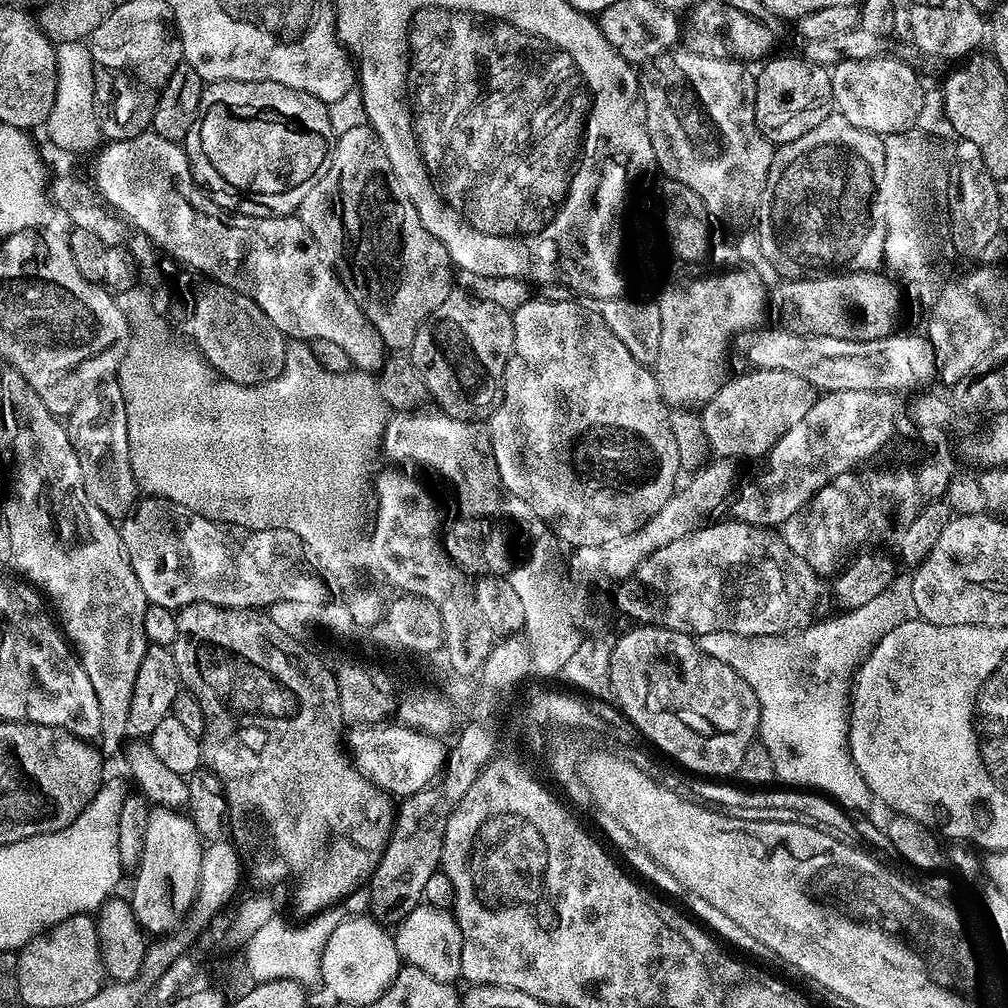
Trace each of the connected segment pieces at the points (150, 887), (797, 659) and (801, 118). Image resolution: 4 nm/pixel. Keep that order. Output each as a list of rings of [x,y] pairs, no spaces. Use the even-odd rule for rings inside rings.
[[[156,806],[147,813],[144,826],[144,841],[140,851],[140,862],[134,869],[136,877],[132,880],[132,896],[130,895],[130,905],[136,923],[140,925],[145,933],[168,934],[173,931],[176,919],[189,911],[193,903],[197,889],[197,859],[198,852],[192,849],[194,832],[189,821],[180,817],[179,811],[163,806]]]
[[[900,574],[892,581],[889,588],[884,590],[882,594],[870,598],[870,602],[866,602],[866,606],[858,606],[851,609],[850,614],[840,614],[834,620],[826,620],[822,624],[819,622],[813,623],[811,626],[797,630],[791,634],[779,636],[743,636],[742,634],[730,634],[729,632],[715,632],[714,634],[702,634],[698,638],[701,651],[710,658],[717,660],[730,667],[748,684],[750,690],[755,694],[756,701],[759,704],[759,727],[758,740],[769,754],[769,762],[775,772],[775,779],[785,780],[785,785],[795,786],[800,790],[815,790],[817,793],[823,794],[830,800],[836,801],[841,808],[847,810],[849,813],[857,814],[856,812],[864,812],[871,804],[874,804],[874,797],[870,786],[866,786],[866,778],[862,778],[862,774],[858,770],[858,766],[854,766],[852,756],[849,755],[846,747],[846,727],[848,724],[849,711],[846,707],[850,702],[850,684],[849,681],[853,679],[854,673],[861,660],[872,651],[872,647],[881,640],[886,634],[890,634],[890,630],[894,630],[898,626],[902,626],[902,622],[919,619],[917,614],[917,606],[914,601],[914,590],[911,575]]]
[[[780,56],[771,60],[761,72],[755,73],[754,114],[758,130],[762,130],[773,145],[779,146],[794,142],[794,138],[802,138],[806,130],[814,130],[822,118],[833,112],[832,78],[827,67],[824,69],[820,64],[811,64],[800,56]]]

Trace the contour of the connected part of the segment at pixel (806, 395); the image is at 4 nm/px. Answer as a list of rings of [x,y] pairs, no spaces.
[[[777,368],[749,371],[721,383],[718,394],[702,409],[702,426],[706,426],[706,438],[717,457],[767,457],[778,438],[810,414],[810,406],[818,398],[816,389],[798,374]]]

